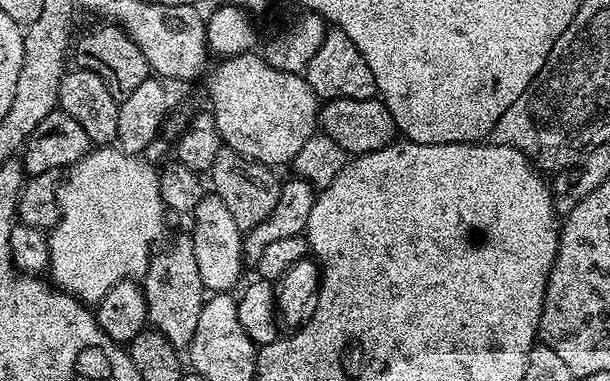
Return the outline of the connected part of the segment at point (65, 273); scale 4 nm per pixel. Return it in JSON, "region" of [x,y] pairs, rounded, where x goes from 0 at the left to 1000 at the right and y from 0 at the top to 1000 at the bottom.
{"region":[[[161,383],[115,433],[108,475],[93,486],[95,588],[80,601],[82,693],[79,724],[102,764],[126,777],[143,801],[159,801],[198,735],[218,735],[239,719],[246,675],[272,598],[275,549],[262,520],[261,444],[231,407],[211,409],[193,383]]]}

